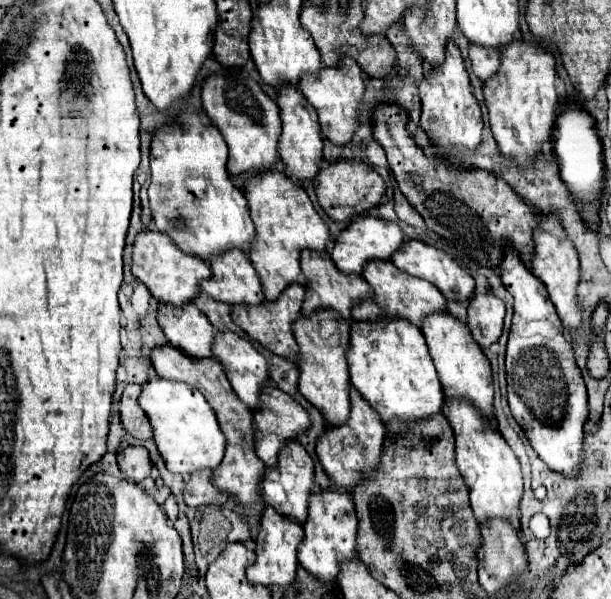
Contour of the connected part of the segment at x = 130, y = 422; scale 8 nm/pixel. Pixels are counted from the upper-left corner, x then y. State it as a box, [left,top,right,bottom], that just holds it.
[120,383,152,439]

